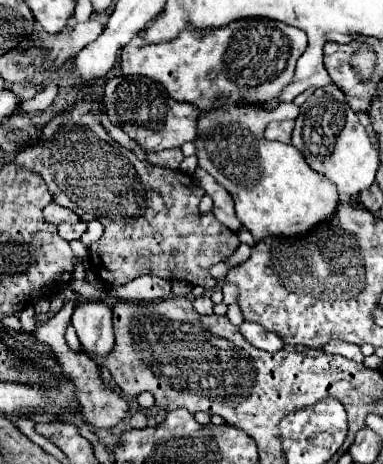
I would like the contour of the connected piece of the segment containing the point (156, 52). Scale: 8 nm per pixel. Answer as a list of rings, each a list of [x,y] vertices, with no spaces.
[[[240,19],[232,25],[226,25],[224,29],[182,33],[176,41],[164,45],[140,45],[140,37],[136,37],[136,41],[130,41],[128,47],[122,49],[120,67],[124,75],[142,75],[152,81],[158,81],[166,87],[168,95],[174,101],[186,101],[196,105],[198,109],[210,109],[212,105],[240,101],[264,105],[278,99],[284,87],[294,81],[294,67],[306,45],[306,33],[298,27],[290,27],[280,21],[260,21],[258,25],[250,25],[244,29],[244,19]]]

